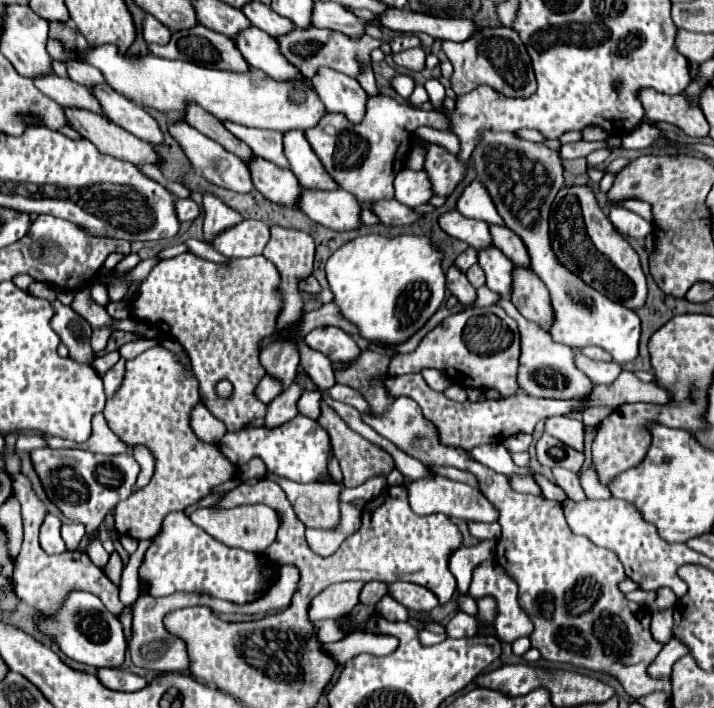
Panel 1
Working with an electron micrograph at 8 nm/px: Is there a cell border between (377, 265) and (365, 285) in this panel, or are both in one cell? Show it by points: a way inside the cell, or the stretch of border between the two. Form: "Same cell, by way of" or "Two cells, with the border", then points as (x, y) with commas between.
Same cell, by way of (372, 277)

